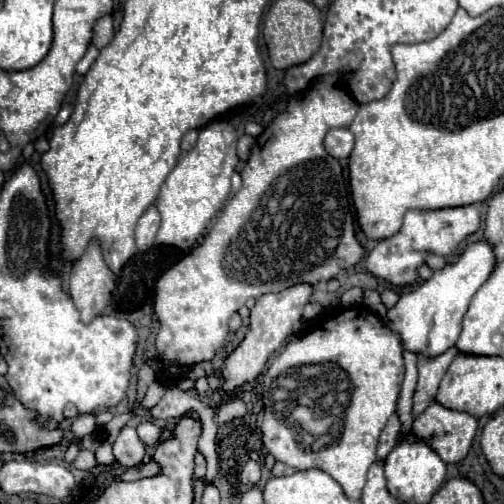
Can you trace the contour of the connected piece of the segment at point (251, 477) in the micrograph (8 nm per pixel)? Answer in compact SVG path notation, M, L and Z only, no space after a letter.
M250 460L250 462L246 462L246 466L240 472L240 482L242 484L248 484L248 486L254 486L254 484L258 484L260 474L262 474L260 464L256 464L254 460Z

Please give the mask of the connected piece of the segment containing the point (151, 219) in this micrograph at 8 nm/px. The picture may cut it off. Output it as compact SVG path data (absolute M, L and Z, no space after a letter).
M152 204L136 224L136 244L140 250L148 250L156 242L156 232L160 228L160 212Z

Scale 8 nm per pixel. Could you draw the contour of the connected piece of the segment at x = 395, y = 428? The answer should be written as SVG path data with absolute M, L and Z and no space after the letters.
M394 414L394 416L388 420L388 424L386 424L386 428L382 430L382 434L380 434L378 450L376 450L376 456L378 456L378 458L376 458L376 460L386 460L388 452L396 446L398 432L400 432L400 420L398 420L398 416Z

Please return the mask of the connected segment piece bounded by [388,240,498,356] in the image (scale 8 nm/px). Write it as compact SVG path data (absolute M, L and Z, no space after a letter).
M488 240L470 242L464 252L444 268L436 270L432 278L422 282L418 288L400 294L400 302L388 310L390 330L402 336L404 348L410 352L422 352L426 356L438 356L446 352L462 332L462 318L468 312L472 296L496 270L496 254Z

